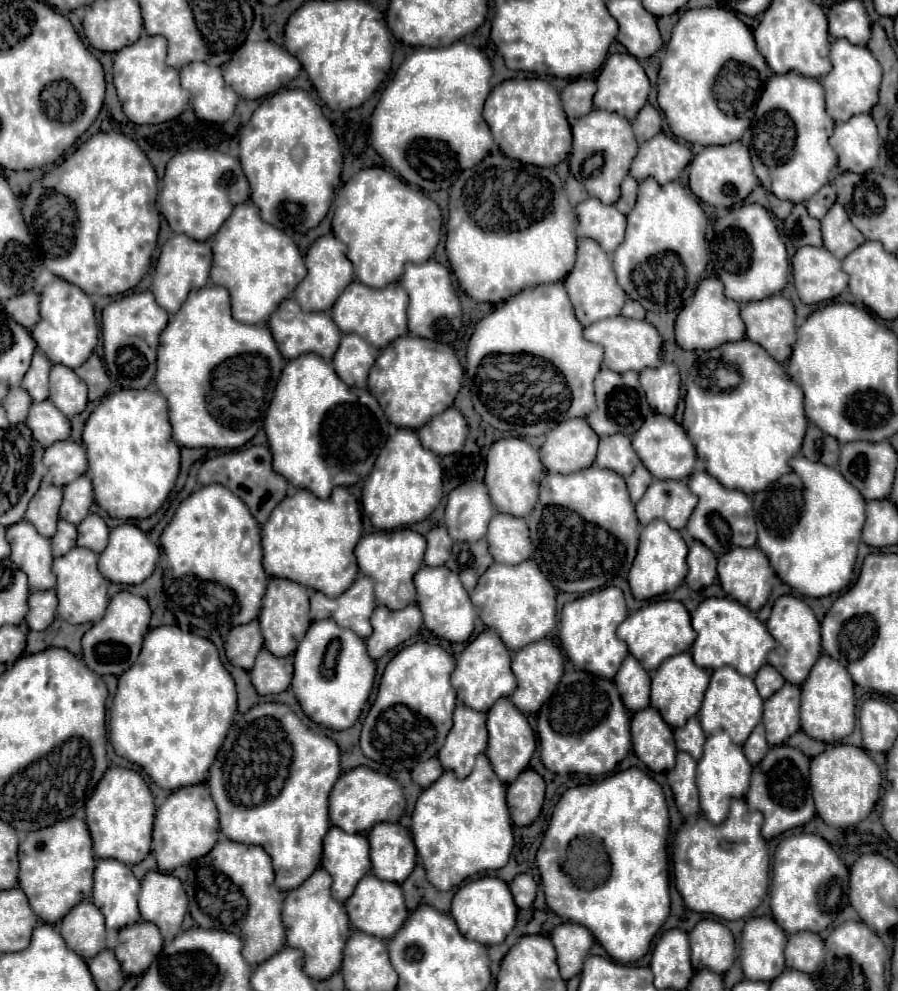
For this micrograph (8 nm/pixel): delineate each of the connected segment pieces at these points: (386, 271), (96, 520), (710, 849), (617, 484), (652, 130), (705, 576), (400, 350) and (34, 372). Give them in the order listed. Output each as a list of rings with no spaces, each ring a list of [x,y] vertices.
[[[368,167],[358,171],[338,191],[334,203],[332,231],[342,243],[348,245],[348,259],[354,265],[358,281],[370,287],[386,287],[398,281],[406,263],[428,261],[440,241],[440,229],[442,229],[442,213],[438,205],[430,197],[426,197],[418,187],[408,185],[406,181],[402,181],[398,175],[394,175],[384,167]]]
[[[88,515],[78,525],[78,545],[86,547],[94,553],[102,553],[102,549],[106,549],[106,543],[108,543],[108,533],[110,533],[110,529],[106,527],[102,517]]]
[[[734,799],[730,805],[730,815],[722,825],[712,825],[704,817],[696,823],[684,823],[680,833],[676,833],[674,843],[674,875],[676,889],[680,891],[688,909],[698,913],[710,913],[720,919],[742,919],[752,915],[752,911],[762,903],[768,889],[768,849],[766,841],[760,835],[762,813],[748,809],[744,799]]]
[[[588,467],[570,475],[548,473],[542,479],[540,503],[536,505],[534,513],[526,517],[526,523],[530,525],[534,561],[558,591],[586,593],[604,587],[612,583],[616,577],[626,577],[636,557],[638,519],[634,513],[634,503],[628,497],[624,479],[610,469]]]
[[[644,105],[642,111],[638,113],[638,117],[632,121],[632,129],[634,129],[638,143],[648,141],[656,133],[660,133],[660,125],[662,125],[660,113],[652,105]]]
[[[696,541],[688,553],[688,567],[690,567],[690,573],[686,577],[688,587],[694,591],[702,591],[704,587],[715,583],[717,578],[716,566],[716,555],[710,549],[706,549],[706,545]]]
[[[404,335],[382,349],[370,369],[368,391],[374,393],[390,423],[396,427],[420,429],[426,421],[430,421],[430,417],[442,413],[442,409],[448,409],[454,403],[460,381],[462,365],[448,345]]]
[[[36,351],[32,365],[26,373],[26,377],[22,379],[22,387],[30,393],[32,401],[44,401],[50,395],[50,385],[48,385],[48,373],[50,373],[50,359]]]

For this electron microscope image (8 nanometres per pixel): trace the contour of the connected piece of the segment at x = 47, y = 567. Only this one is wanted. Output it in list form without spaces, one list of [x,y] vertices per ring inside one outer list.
[[[20,521],[8,527],[8,543],[12,545],[10,559],[28,575],[32,591],[56,587],[50,539],[42,537],[28,521]]]

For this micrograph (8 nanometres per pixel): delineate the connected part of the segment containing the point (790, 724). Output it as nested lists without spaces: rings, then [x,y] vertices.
[[[784,683],[778,693],[764,701],[764,727],[770,745],[784,745],[800,731],[800,687]]]

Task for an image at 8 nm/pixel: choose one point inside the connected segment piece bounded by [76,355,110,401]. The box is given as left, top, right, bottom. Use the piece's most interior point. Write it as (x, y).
(93, 372)

